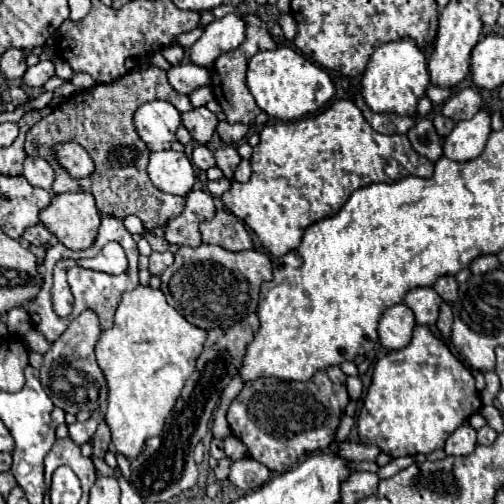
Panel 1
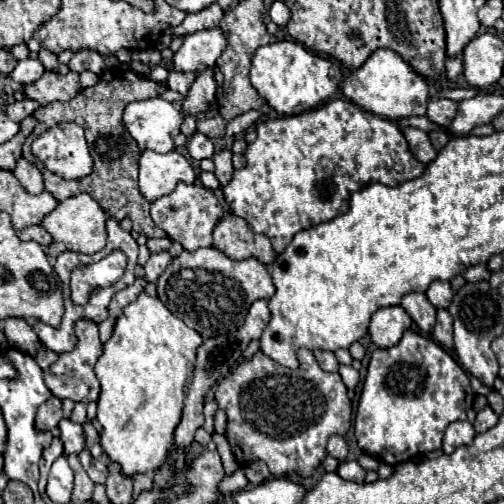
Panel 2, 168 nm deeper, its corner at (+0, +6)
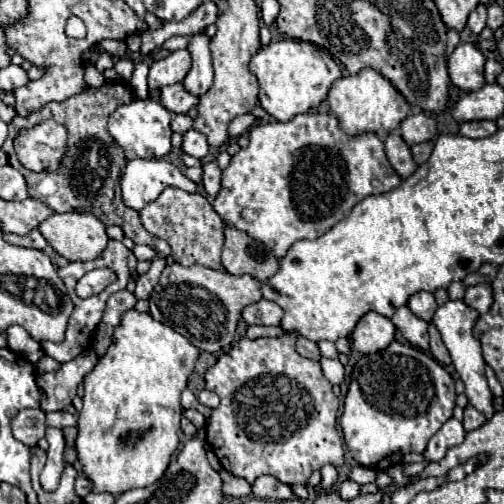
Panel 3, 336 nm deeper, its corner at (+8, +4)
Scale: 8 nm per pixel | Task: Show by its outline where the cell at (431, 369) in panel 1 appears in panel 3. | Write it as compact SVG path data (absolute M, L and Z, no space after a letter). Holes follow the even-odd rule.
M392 342L384 352L366 354L358 360L340 426L350 454L360 466L388 470L402 464L404 454L424 452L432 434L452 418L454 406L454 378L444 366L410 344Z

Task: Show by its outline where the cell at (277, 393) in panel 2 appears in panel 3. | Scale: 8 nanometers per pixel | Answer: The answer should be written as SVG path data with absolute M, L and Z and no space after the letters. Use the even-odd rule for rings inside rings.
M294 334L258 340L242 338L236 346L232 346L230 352L218 358L218 362L206 372L204 380L206 390L220 396L220 406L212 410L212 418L206 424L208 444L212 446L220 464L234 476L240 476L252 484L258 476L270 474L288 486L306 486L310 474L320 470L324 464L332 462L334 466L342 466L344 450L336 428L340 402L332 392L332 384L324 378L320 364L302 358L296 352Z

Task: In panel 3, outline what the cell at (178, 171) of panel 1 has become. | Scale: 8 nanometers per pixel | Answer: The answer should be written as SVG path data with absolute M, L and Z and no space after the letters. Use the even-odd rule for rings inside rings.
M162 158L128 160L120 184L122 184L124 204L138 212L148 202L156 200L162 194L162 190L168 186L176 186L186 192L196 192L196 184L188 180L178 170L178 166Z

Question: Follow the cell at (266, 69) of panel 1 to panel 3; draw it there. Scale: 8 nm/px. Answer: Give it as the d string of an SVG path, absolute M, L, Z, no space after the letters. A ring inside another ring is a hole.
M276 40L262 46L250 60L250 70L258 80L258 100L262 108L276 120L288 122L296 114L318 108L328 96L334 80L342 76L340 66L328 56L328 52L316 44L302 40Z

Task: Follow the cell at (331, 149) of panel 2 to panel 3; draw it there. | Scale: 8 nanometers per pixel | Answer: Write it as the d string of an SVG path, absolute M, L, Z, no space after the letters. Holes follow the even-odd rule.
M306 112L298 114L288 122L266 122L256 124L250 130L250 144L240 148L230 166L222 172L222 188L214 198L212 206L220 214L220 218L248 236L264 242L276 258L282 258L288 248L302 238L314 240L328 232L336 222L340 222L354 204L364 200L370 194L384 194L394 190L402 178L388 166L388 158L384 154L384 142L372 134L364 132L360 136L346 136L340 130L338 118L324 112Z

